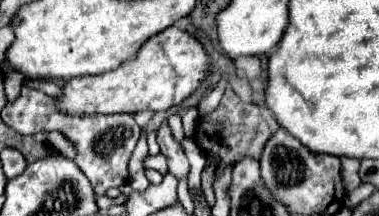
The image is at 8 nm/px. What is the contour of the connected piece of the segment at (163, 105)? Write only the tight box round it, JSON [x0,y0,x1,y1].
[55,26,209,116]

